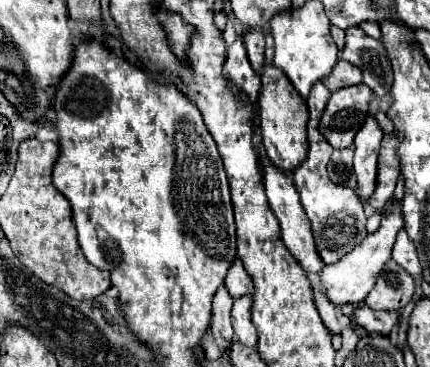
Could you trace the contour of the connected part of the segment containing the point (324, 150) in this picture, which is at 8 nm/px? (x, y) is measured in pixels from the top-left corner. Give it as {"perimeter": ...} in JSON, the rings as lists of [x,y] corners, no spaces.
{"perimeter":[[[315,84],[309,98],[307,98],[307,106],[309,106],[309,156],[307,160],[293,172],[293,182],[301,194],[301,204],[311,220],[311,228],[313,228],[313,236],[315,236],[315,244],[319,250],[319,256],[325,264],[333,264],[337,262],[341,256],[345,256],[347,252],[351,252],[365,236],[365,222],[367,216],[363,212],[363,202],[359,200],[359,196],[355,194],[355,190],[339,190],[337,184],[331,182],[329,174],[327,174],[327,162],[329,156],[333,152],[331,144],[319,134],[317,126],[319,126],[319,118],[325,110],[325,104],[329,100],[329,90],[323,84]]]}

